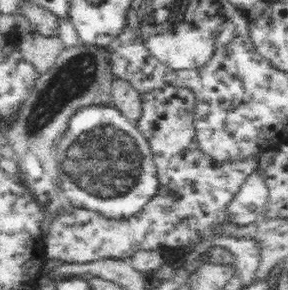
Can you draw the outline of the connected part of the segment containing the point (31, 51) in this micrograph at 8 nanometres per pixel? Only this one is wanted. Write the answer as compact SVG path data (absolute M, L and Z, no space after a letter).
M21 30L19 51L25 60L31 62L39 74L43 74L53 66L58 54L65 48L59 37L45 37L37 32Z

